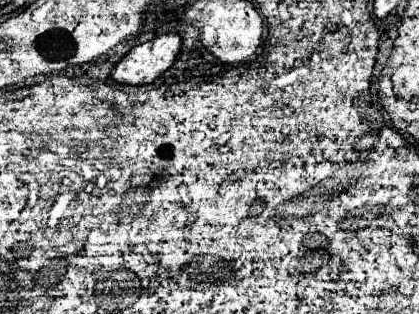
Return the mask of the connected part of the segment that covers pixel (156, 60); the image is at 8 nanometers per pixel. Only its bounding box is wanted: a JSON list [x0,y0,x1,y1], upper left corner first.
[110,35,180,85]

